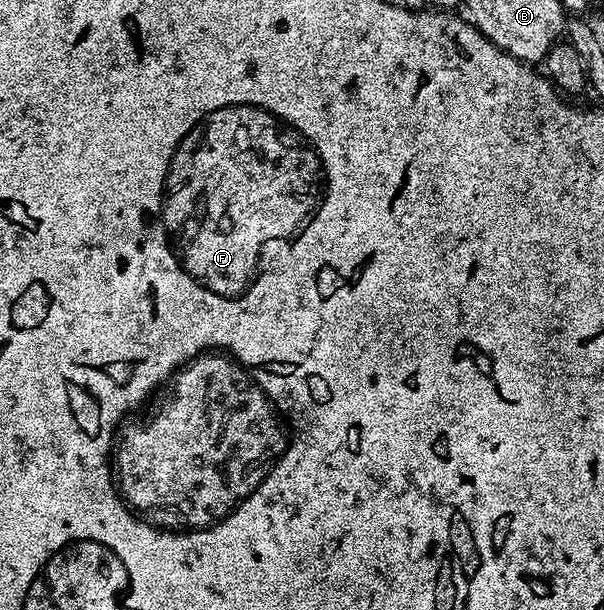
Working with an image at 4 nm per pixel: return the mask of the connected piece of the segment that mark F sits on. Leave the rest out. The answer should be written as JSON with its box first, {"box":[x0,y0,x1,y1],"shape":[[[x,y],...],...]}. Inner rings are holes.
{"box":[161,107,323,297],"shape":[[[224,107],[218,111],[212,111],[201,122],[188,131],[183,141],[178,145],[169,162],[169,171],[165,174],[165,193],[161,205],[161,221],[165,224],[169,236],[173,254],[180,261],[182,269],[199,285],[211,289],[211,293],[236,297],[242,295],[248,289],[258,274],[257,262],[261,259],[261,250],[268,243],[276,239],[288,240],[298,234],[299,228],[312,216],[319,206],[319,200],[323,194],[323,172],[321,170],[321,158],[310,147],[308,141],[288,123],[281,122],[276,115],[265,111],[262,107]]]}

